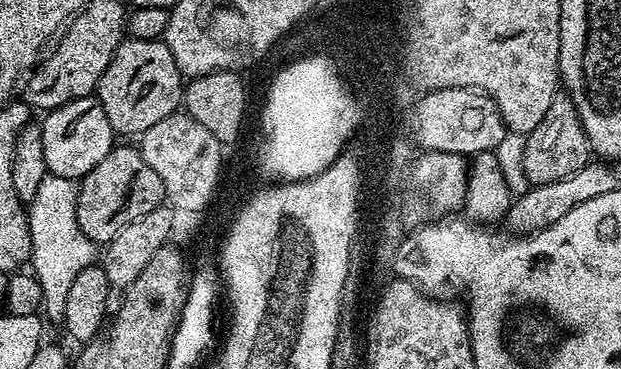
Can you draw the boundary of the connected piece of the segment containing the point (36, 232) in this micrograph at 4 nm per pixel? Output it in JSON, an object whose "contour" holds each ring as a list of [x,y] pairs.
{"contour":[[[48,174],[45,180],[41,180],[41,188],[37,188],[37,196],[33,196],[27,210],[31,233],[29,266],[42,286],[42,313],[47,314],[48,320],[56,324],[62,323],[65,316],[65,304],[73,289],[73,280],[77,280],[77,275],[97,258],[96,243],[85,236],[81,224],[77,222],[78,195],[79,187],[72,179]]]}

